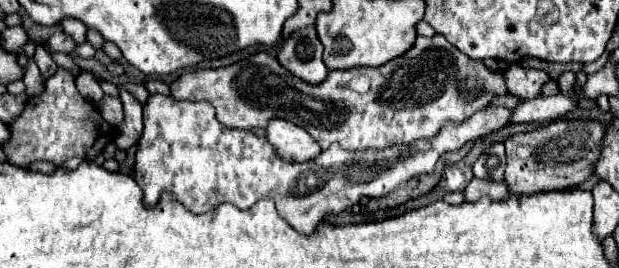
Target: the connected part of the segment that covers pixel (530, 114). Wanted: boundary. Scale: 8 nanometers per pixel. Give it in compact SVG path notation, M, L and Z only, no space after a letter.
M536 96L530 100L524 100L522 104L518 104L516 108L512 108L512 116L510 122L512 124L520 124L520 122L548 122L548 120L556 120L566 116L566 112L570 112L572 108L576 108L576 102L568 96Z

